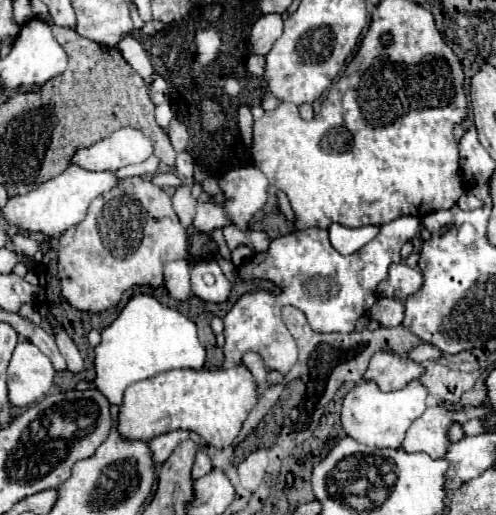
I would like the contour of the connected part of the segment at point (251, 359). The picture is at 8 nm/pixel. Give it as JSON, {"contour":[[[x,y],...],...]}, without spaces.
{"contour":[[[247,352],[243,360],[245,360],[245,366],[249,368],[249,372],[253,374],[253,380],[257,382],[257,394],[263,396],[263,392],[265,392],[265,388],[267,388],[267,384],[265,384],[267,372],[265,372],[265,366],[263,366],[261,356],[255,354],[255,352]]]}

